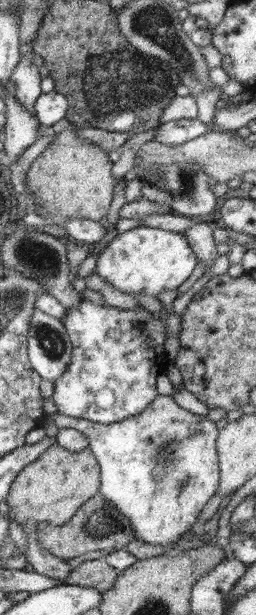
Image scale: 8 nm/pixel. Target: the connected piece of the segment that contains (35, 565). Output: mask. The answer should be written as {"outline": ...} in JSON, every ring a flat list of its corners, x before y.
{"outline":[[26,522,20,526,22,526,24,532,27,533,25,557,29,562,29,569,56,579,65,579,68,577,72,572,72,567,68,562,43,550,40,542,37,541,37,523]]}

